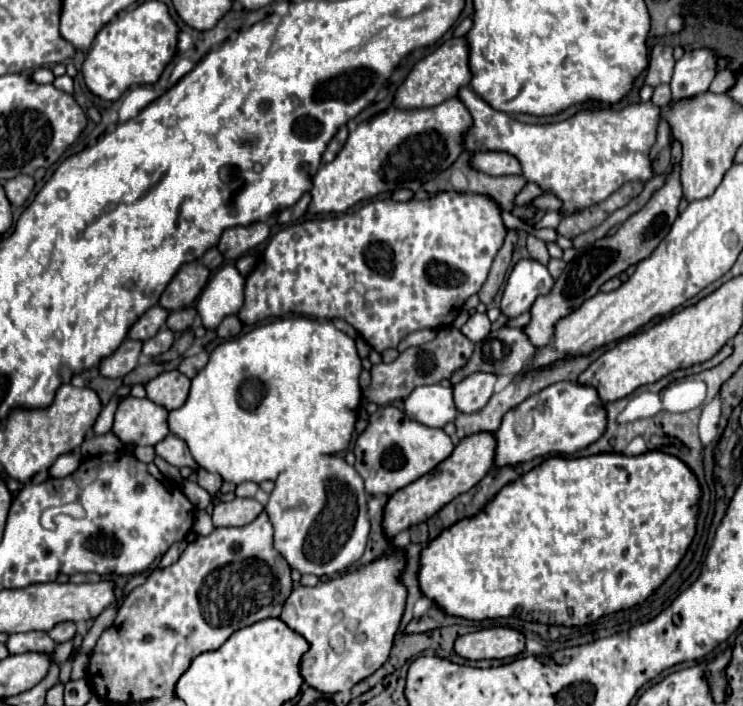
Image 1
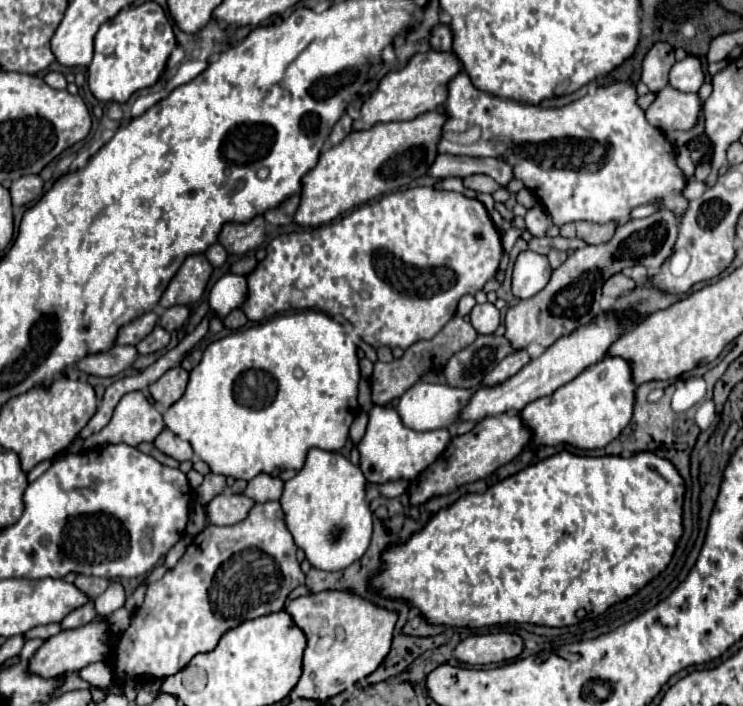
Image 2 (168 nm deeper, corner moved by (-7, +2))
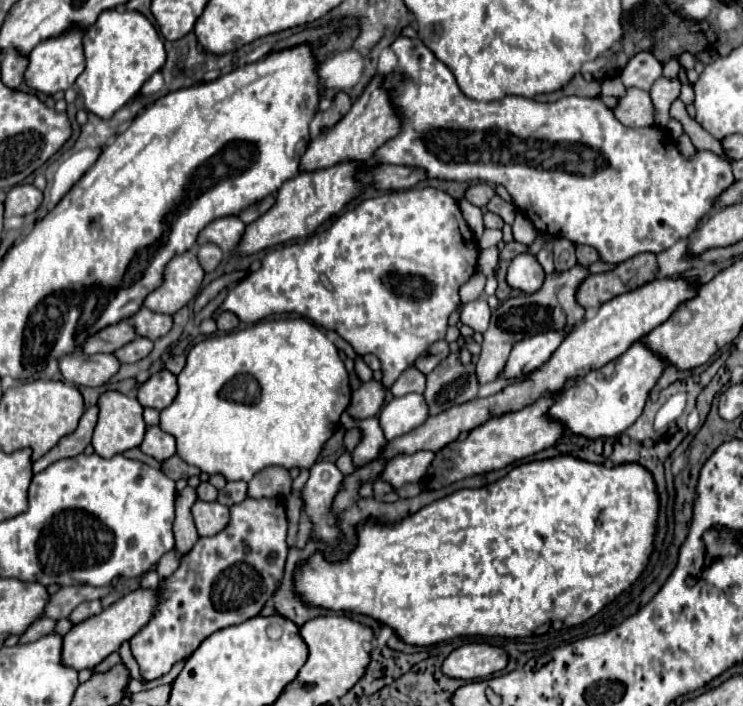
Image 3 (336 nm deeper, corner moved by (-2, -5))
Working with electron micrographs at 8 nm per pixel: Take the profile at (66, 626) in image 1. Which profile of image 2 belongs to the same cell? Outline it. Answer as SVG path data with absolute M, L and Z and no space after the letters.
M88 602L88 604L84 604L82 608L76 608L74 612L70 612L70 614L60 622L60 628L62 628L62 630L74 630L74 628L80 628L80 626L90 624L94 618L96 618L94 604Z

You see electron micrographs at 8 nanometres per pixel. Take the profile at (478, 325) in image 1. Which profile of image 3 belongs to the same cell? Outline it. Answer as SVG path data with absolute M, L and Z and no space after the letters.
M485 299L471 301L461 311L461 323L469 325L473 331L479 331L479 333L483 333L483 329L487 329L489 317L491 317L491 309Z

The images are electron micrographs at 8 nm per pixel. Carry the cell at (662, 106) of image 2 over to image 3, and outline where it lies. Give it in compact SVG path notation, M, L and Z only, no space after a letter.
M627 89L623 97L619 97L617 105L613 107L615 119L627 127L649 127L655 123L651 113L651 99L647 91L641 89Z

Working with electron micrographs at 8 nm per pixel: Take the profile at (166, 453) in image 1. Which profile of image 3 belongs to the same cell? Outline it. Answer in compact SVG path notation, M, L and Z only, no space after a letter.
M147 427L145 431L145 437L139 445L139 449L151 457L155 457L157 461L165 461L167 457L173 457L175 455L175 439L161 431L159 427Z

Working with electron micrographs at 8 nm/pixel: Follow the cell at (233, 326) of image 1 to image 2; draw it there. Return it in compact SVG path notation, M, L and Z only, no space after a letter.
M240 308L232 310L232 312L224 318L224 326L226 326L228 330L240 330L246 322L248 322L248 318L246 318L246 314L244 314Z

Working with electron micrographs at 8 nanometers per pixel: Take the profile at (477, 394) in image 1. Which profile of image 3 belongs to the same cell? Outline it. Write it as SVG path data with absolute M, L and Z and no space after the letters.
M563 329L563 331L539 333L529 339L519 341L509 355L507 369L503 369L503 377L521 377L539 369L543 363L551 359L555 349L563 343L567 335L569 331Z

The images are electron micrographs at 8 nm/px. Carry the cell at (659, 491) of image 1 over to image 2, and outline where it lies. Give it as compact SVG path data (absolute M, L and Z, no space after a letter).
M564 450L498 482L496 486L488 488L484 494L468 494L464 498L458 498L452 506L440 510L404 546L392 546L392 550L384 552L384 570L376 576L376 582L372 584L382 596L388 596L388 598L402 596L404 600L412 602L412 606L420 608L422 616L430 624L450 624L450 626L468 626L468 628L482 628L482 626L506 624L506 622L530 622L530 624L542 624L542 626L572 626L572 624L578 624L582 618L590 620L606 612L610 606L634 596L650 580L654 580L656 576L664 572L682 536L684 494L686 494L686 486L676 466L670 460L656 456L654 452L638 452L630 458L624 458L624 456L592 458L592 456L576 456Z

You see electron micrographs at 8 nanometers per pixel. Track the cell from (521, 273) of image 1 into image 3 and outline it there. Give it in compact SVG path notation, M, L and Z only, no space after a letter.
M519 253L511 263L507 271L507 283L513 289L519 289L523 293L535 293L541 289L545 279L545 271L541 269L539 261L531 253Z

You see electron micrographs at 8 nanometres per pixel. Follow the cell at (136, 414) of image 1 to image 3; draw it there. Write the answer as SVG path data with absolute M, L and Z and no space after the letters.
M105 391L99 397L97 407L99 407L99 419L91 439L91 445L97 455L113 457L127 449L139 447L139 441L143 441L143 433L145 433L145 421L143 421L143 407L135 397L123 395L119 391Z

